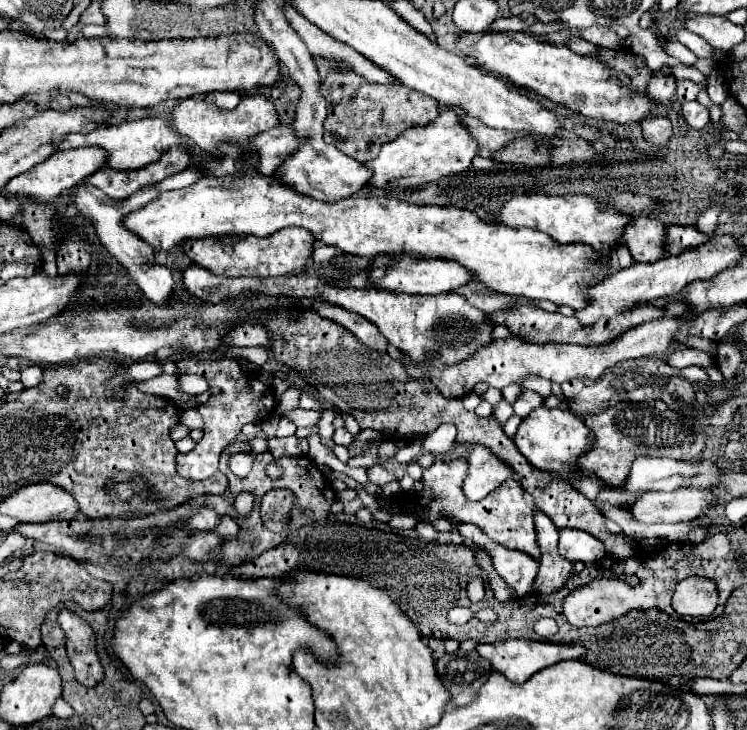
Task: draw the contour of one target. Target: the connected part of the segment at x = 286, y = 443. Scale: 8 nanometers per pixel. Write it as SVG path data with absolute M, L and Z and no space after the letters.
M271 437L267 439L267 447L269 447L269 453L279 459L279 457L285 457L285 455L307 455L309 451L309 445L307 445L307 439L299 439L299 437Z

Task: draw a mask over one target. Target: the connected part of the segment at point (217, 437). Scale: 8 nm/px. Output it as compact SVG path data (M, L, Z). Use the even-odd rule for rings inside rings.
M181 359L181 361L177 361L177 369L181 373L203 375L211 387L221 389L219 395L211 395L209 401L197 409L205 419L203 439L197 443L197 447L191 453L177 455L179 475L185 475L187 479L207 479L219 471L219 457L237 439L237 435L241 433L241 427L247 423L259 423L265 417L269 417L275 409L277 397L275 397L273 389L265 387L255 375L249 375L249 373L243 375L243 371L239 371L239 363L235 363L235 359L221 359L221 361L215 361L215 359L209 359L209 361ZM251 387L265 387L265 389L257 391Z

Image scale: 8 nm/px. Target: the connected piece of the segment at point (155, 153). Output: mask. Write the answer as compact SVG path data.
M147 117L141 121L125 121L121 125L115 127L99 127L87 135L65 135L65 139L59 141L57 151L65 151L65 149L75 149L75 147L101 147L105 151L109 151L109 167L115 169L139 169L145 167L149 163L155 163L161 159L161 155L165 155L171 147L179 147L181 145L181 137L171 129L171 125L165 119L159 117Z

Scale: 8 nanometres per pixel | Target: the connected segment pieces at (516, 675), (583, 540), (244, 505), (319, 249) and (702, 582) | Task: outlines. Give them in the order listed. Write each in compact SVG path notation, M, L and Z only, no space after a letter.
M507 639L501 643L491 645L477 645L477 653L491 665L493 671L503 673L511 683L525 683L529 677L533 677L537 671L555 665L565 659L577 659L583 655L583 647L571 647L571 645L555 645L555 643L539 643L529 639Z
M561 529L559 531L559 553L571 563L583 561L591 565L605 555L605 547L603 543L599 543L599 539L595 539L593 535L587 535L587 531Z
M241 493L237 499L235 499L235 509L239 511L239 515L245 515L251 511L255 499L249 495L249 493Z
M323 244L314 248L311 259L314 264L328 263L337 252L340 252L337 247Z
M687 577L679 581L673 593L673 609L679 615L689 617L707 617L717 607L717 589L715 583L703 577Z

